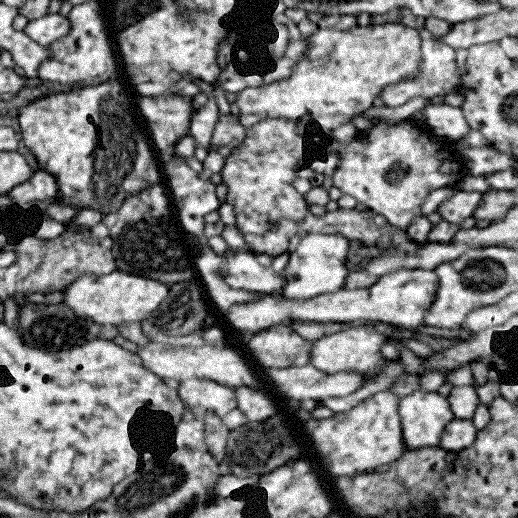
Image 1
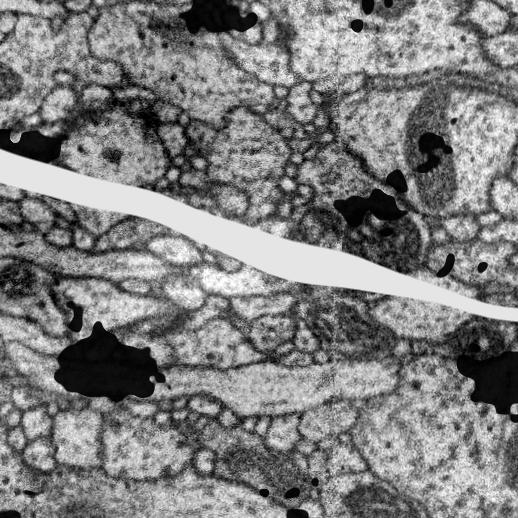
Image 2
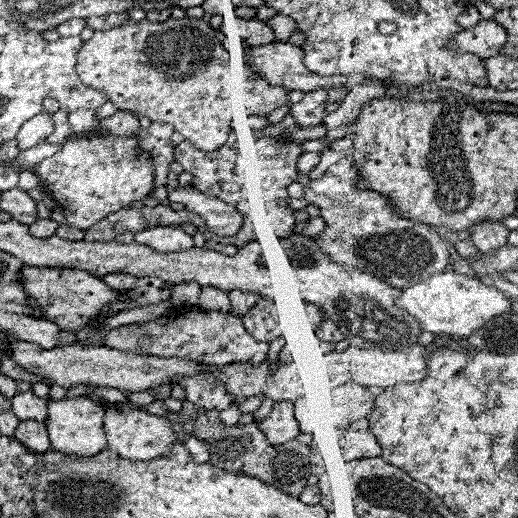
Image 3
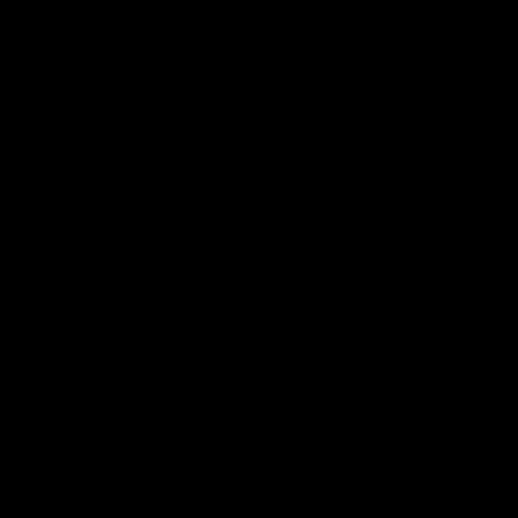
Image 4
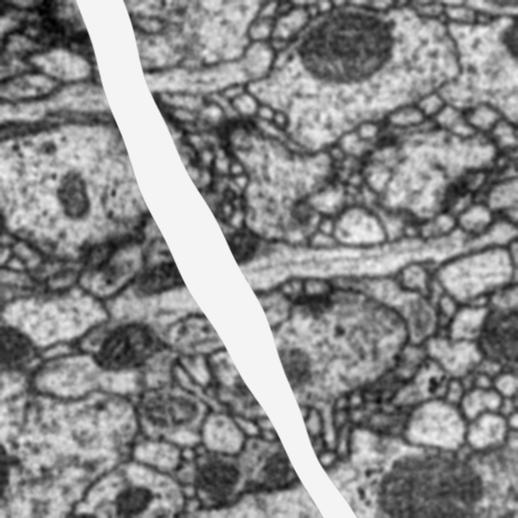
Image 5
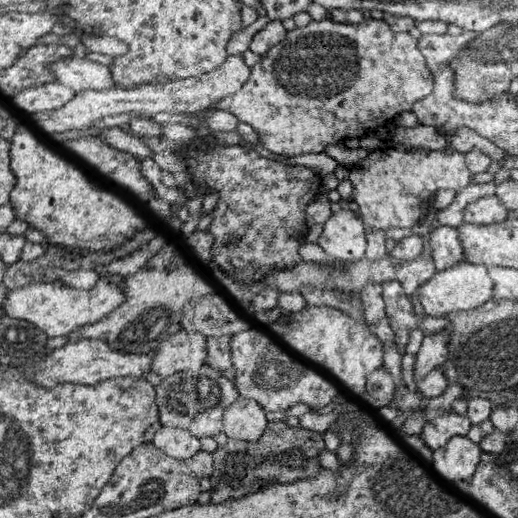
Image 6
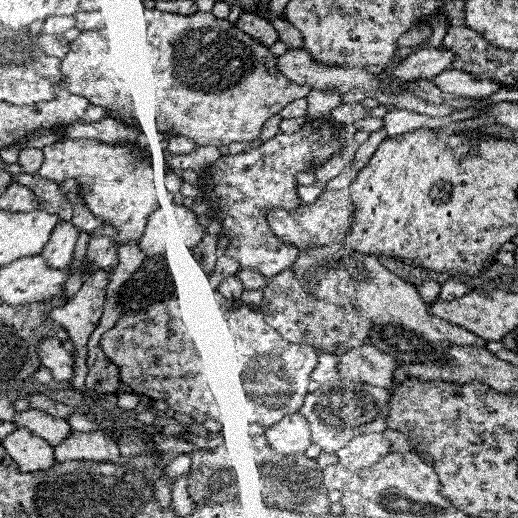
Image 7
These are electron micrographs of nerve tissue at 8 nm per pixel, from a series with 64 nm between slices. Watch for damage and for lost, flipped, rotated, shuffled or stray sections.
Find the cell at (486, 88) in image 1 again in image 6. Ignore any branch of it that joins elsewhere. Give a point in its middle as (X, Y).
(497, 118)

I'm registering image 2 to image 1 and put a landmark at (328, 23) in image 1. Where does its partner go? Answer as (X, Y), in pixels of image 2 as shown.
(182, 1)

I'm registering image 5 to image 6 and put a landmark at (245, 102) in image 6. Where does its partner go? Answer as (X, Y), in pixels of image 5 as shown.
(267, 87)

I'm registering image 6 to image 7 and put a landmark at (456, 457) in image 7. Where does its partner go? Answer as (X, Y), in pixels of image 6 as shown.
(93, 456)

